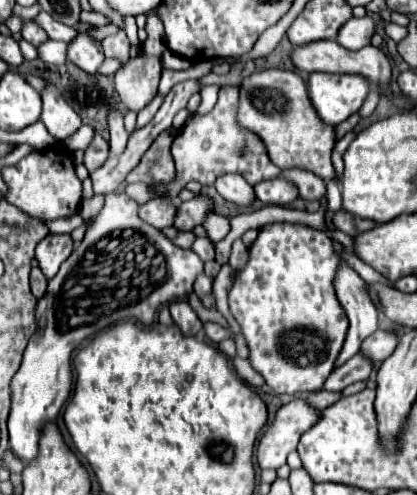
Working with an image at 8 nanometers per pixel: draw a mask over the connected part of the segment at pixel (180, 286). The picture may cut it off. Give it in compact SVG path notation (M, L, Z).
M109 193L105 197L105 207L93 219L91 227L85 233L79 249L71 253L71 257L61 265L59 273L49 281L47 293L37 303L37 323L39 329L29 341L23 363L13 377L13 403L9 413L9 445L15 457L23 463L31 463L39 453L39 439L43 427L51 423L63 403L69 399L71 393L71 353L73 349L87 337L95 335L97 331L109 327L119 319L139 319L145 325L151 325L155 311L163 303L171 303L173 299L181 299L193 291L193 283L197 275L203 271L203 261L191 251L173 245L169 239L163 239L161 231L155 227L145 225L137 217L137 203L125 197L125 193Z

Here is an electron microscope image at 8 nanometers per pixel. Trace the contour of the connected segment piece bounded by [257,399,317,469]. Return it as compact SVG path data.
M293 399L283 405L273 423L265 427L257 445L259 469L279 469L291 451L297 449L299 437L317 423L317 409L309 407L305 399Z

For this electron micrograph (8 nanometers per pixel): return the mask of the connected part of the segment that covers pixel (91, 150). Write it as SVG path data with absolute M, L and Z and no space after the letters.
M93 135L93 141L89 143L89 147L85 149L83 155L83 163L87 167L89 173L93 173L97 167L101 167L101 163L105 163L105 159L109 157L109 143L101 137L101 135Z

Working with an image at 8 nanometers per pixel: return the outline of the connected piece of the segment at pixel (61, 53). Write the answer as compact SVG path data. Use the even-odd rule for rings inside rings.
M47 39L45 43L41 43L37 47L39 51L39 59L47 65L65 65L67 63L67 43L65 41L55 41L55 39Z

